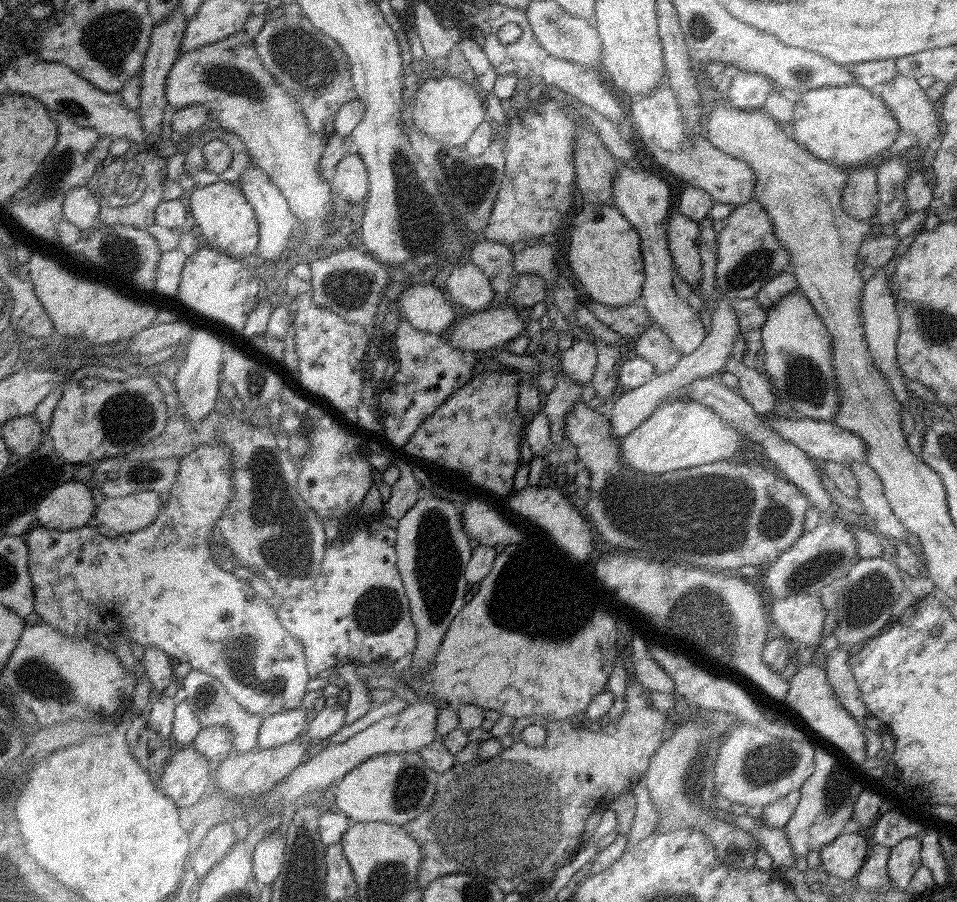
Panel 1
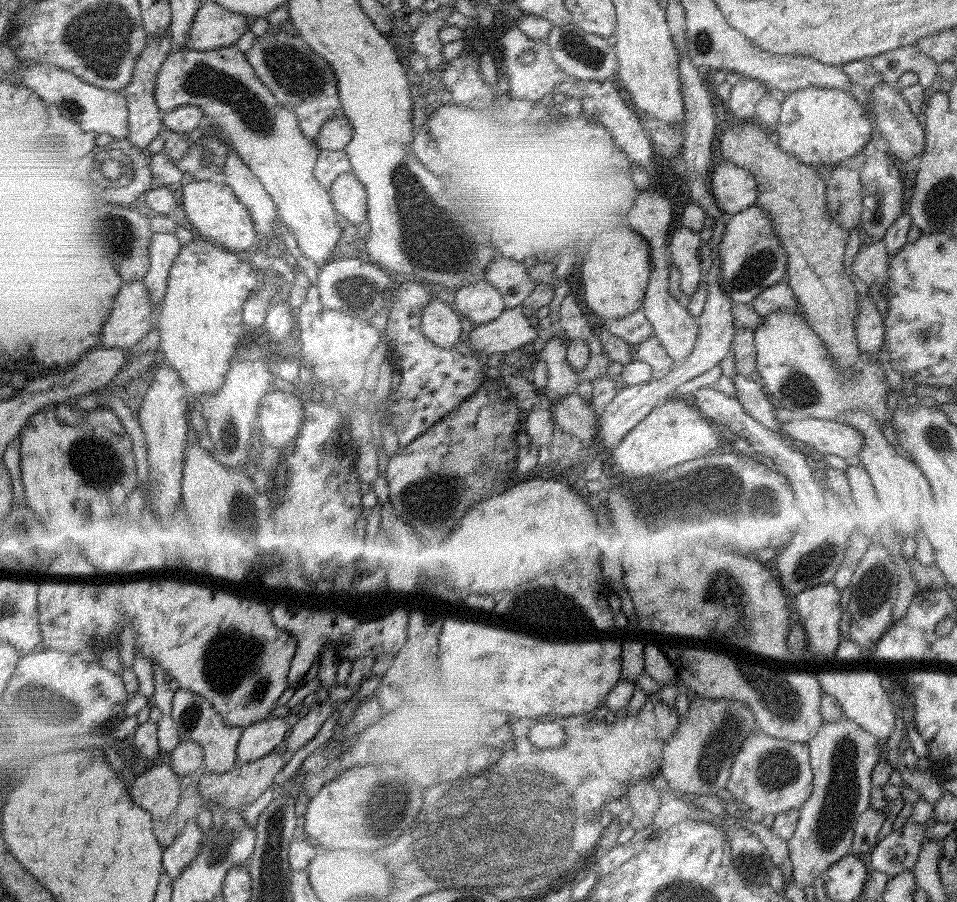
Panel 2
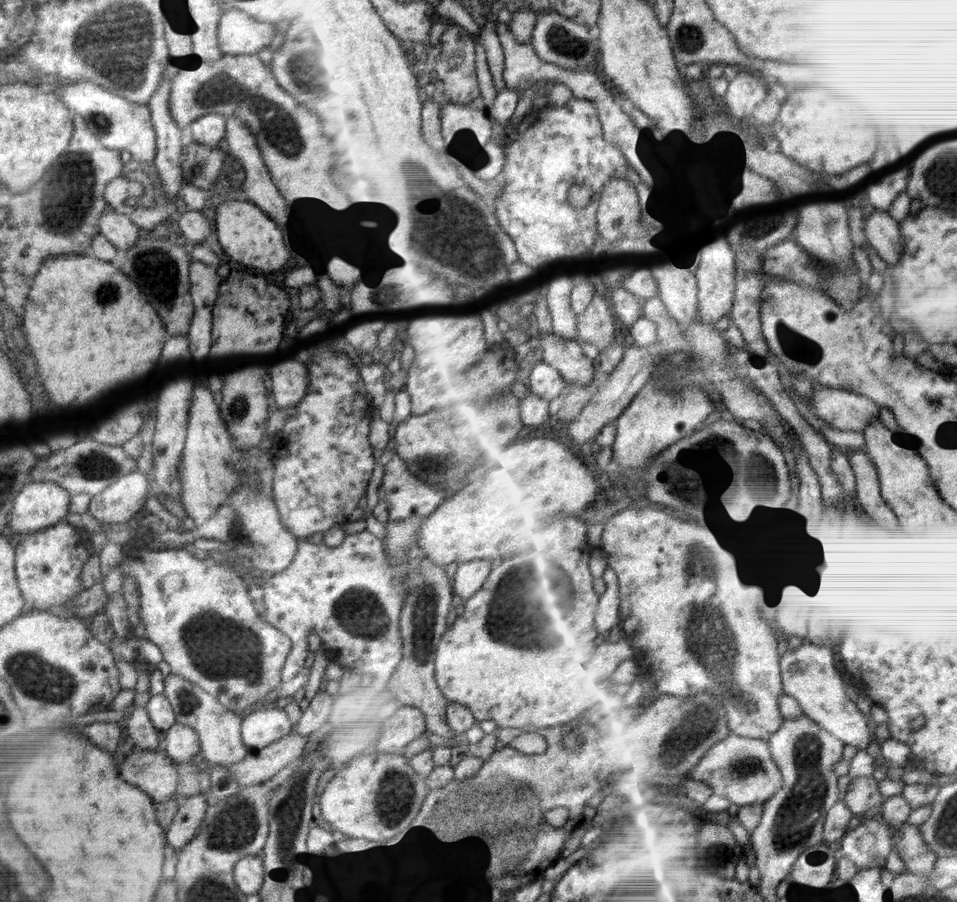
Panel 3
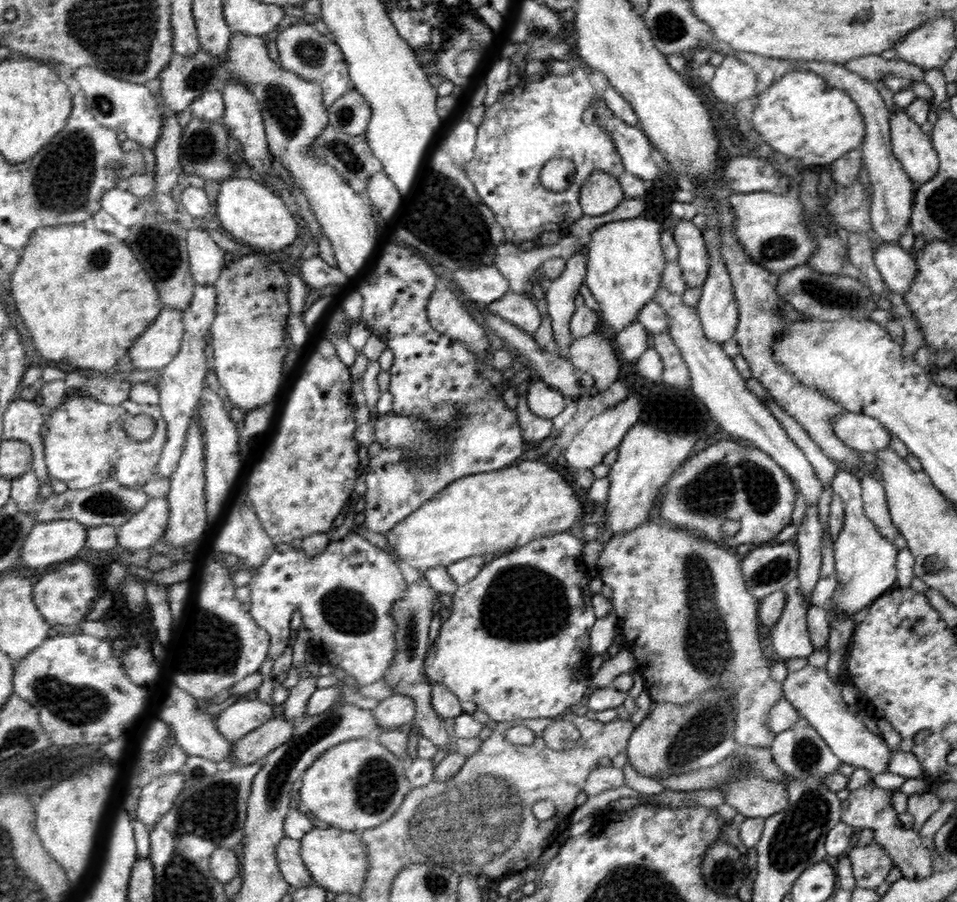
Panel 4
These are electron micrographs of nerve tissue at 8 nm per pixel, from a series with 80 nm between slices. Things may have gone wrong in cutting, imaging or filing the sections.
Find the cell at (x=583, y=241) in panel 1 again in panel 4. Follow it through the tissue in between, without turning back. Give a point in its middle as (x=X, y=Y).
(x=625, y=263)

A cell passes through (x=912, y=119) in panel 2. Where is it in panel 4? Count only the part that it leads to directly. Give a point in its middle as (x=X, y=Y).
(x=915, y=150)

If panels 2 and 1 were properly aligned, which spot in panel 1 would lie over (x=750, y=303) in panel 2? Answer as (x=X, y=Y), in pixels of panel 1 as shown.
(x=759, y=297)

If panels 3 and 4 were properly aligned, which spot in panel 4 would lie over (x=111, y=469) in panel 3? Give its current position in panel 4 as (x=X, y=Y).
(x=136, y=504)

